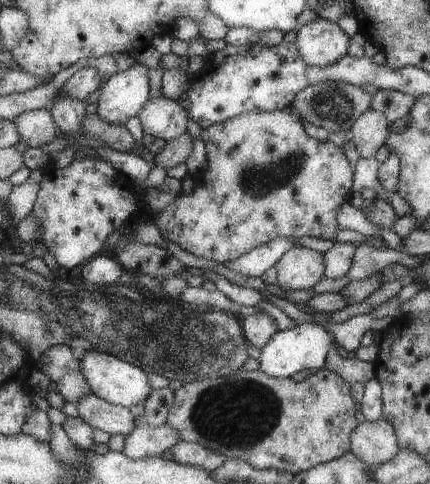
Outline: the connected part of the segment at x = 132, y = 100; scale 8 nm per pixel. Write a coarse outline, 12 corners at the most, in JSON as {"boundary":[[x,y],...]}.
{"boundary":[[133,63],[102,88],[98,113],[128,124],[150,98],[149,68]]}

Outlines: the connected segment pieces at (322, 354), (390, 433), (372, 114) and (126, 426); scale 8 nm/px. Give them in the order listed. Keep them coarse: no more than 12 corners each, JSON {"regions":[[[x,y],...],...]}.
{"regions":[[[320,323],[279,330],[260,370],[288,378],[322,369],[333,342]],[[388,420],[362,421],[354,456],[375,468],[398,454]],[[373,108],[349,135],[362,158],[389,138],[386,114]],[[97,394],[80,402],[81,416],[98,430],[126,437],[136,417]]]}

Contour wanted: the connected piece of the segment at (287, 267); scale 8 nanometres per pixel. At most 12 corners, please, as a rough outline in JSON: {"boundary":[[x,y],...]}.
{"boundary":[[288,249],[275,264],[277,284],[303,291],[324,276],[322,252]]}

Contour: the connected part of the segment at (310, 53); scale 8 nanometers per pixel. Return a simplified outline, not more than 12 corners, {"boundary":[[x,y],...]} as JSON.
{"boundary":[[326,18],[300,26],[302,60],[320,68],[348,54],[350,38]]}

